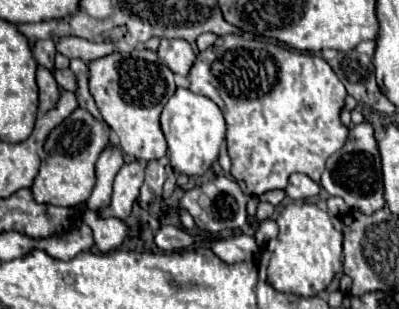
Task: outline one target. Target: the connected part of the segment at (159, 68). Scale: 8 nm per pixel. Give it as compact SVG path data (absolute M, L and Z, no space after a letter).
M132 50L130 54L108 54L88 64L90 94L104 122L118 136L122 150L136 160L158 160L166 156L166 138L160 130L160 112L176 92L174 72L150 50Z

